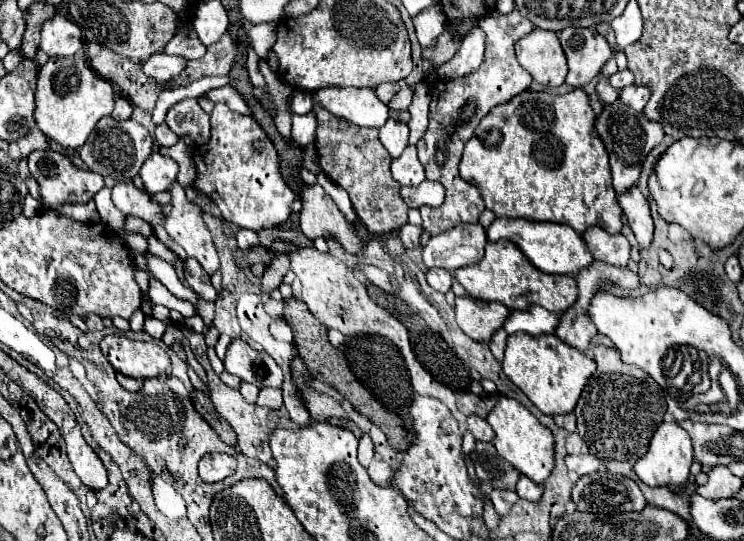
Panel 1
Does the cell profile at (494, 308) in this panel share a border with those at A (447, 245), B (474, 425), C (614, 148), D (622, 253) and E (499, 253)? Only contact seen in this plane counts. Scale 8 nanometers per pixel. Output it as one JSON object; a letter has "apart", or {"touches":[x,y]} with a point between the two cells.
{"A":"apart","B":"apart","C":"apart","D":"apart","E":{"touches":[490,300]}}

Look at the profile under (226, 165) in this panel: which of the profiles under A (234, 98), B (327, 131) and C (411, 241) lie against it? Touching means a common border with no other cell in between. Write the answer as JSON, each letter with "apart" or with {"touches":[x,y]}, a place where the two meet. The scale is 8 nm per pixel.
{"A":{"touches":[232,109]},"B":"apart","C":"apart"}

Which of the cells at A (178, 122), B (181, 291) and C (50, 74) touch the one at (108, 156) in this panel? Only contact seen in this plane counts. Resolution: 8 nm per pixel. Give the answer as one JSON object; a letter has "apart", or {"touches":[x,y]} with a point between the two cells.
{"A":"apart","B":"apart","C":{"touches":[93,129]}}

